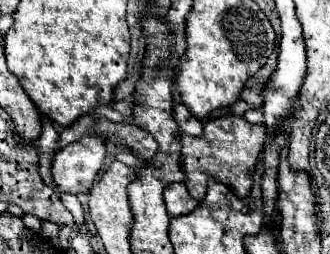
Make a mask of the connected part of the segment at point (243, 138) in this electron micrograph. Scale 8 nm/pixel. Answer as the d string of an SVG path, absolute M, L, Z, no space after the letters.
M226 115L218 119L208 119L204 123L204 133L200 137L180 135L180 159L182 159L182 171L184 171L184 185L188 187L188 193L200 201L206 195L206 183L210 177L218 179L220 183L228 185L236 197L246 197L252 187L252 173L256 159L262 151L266 137L264 125L252 125L240 115Z

